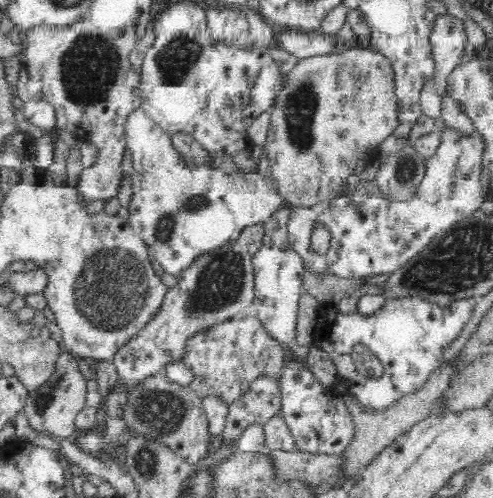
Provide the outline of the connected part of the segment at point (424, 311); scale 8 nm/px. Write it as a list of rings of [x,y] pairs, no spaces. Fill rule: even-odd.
[[[418,297],[398,298],[386,301],[384,308],[370,318],[364,318],[357,312],[346,316],[336,309],[328,309],[324,311],[325,318],[320,318],[318,322],[326,327],[324,343],[331,351],[339,380],[344,382],[360,408],[382,415],[402,400],[425,389],[430,378],[442,368],[444,350],[458,340],[466,324],[472,320],[474,308],[474,298],[456,300],[449,305],[437,305]],[[356,343],[364,344],[377,355],[376,360],[384,368],[380,378],[367,378],[356,372],[356,364],[350,354]]]

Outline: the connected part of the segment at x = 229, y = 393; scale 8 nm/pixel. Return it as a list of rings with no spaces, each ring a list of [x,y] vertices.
[[[254,316],[224,320],[185,340],[180,362],[194,376],[190,386],[202,399],[218,399],[228,406],[248,390],[248,384],[256,376],[272,374],[280,376],[282,351],[268,336],[267,330]]]

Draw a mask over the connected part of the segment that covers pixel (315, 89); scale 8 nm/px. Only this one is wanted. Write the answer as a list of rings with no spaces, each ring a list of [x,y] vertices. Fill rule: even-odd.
[[[359,47],[344,50],[342,54],[332,52],[301,58],[292,67],[292,70],[287,72],[286,81],[275,98],[273,108],[269,111],[269,119],[268,136],[260,149],[272,167],[270,178],[276,186],[276,193],[292,208],[314,208],[316,204],[325,203],[339,195],[345,194],[346,187],[344,185],[356,181],[360,174],[366,170],[366,167],[375,158],[380,157],[385,140],[392,138],[394,132],[396,132],[396,128],[398,128],[401,122],[400,113],[398,113],[398,95],[396,95],[396,73],[394,72],[394,67],[392,67],[390,59],[376,49],[370,50]]]

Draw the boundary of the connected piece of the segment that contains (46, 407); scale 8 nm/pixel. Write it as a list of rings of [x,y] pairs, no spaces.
[[[62,349],[56,364],[54,364],[52,376],[46,381],[42,381],[38,388],[29,390],[23,410],[34,430],[45,431],[46,436],[62,438],[73,437],[76,433],[76,418],[85,407],[88,382],[90,382],[90,378],[86,378],[86,374],[84,374],[84,364],[82,364],[84,361],[91,365],[92,374],[96,374],[96,380],[98,380],[99,361],[90,360],[78,353]]]

